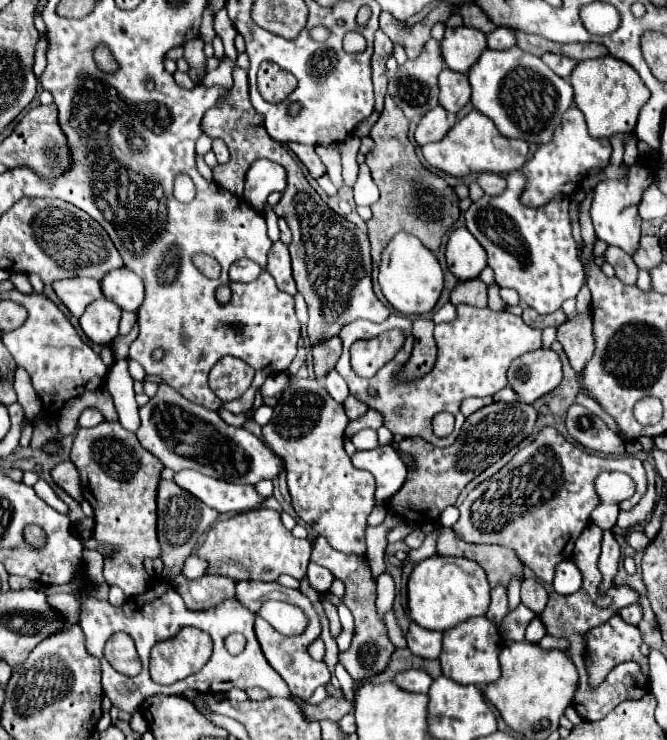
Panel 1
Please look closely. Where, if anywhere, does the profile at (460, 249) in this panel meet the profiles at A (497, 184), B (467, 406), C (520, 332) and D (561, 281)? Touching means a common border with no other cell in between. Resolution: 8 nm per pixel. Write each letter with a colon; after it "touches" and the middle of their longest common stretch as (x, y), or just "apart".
A: apart
B: apart
C: apart
D: touches (479, 243)

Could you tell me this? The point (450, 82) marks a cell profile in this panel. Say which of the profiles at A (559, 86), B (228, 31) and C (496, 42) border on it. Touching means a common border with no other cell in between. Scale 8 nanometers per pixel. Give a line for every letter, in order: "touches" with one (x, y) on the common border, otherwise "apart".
A: touches (470, 86)
B: apart
C: apart

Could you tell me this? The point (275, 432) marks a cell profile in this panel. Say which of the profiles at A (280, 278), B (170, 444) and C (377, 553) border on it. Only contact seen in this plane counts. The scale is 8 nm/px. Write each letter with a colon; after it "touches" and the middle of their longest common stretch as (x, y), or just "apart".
A: apart
B: touches (274, 453)
C: touches (364, 539)

